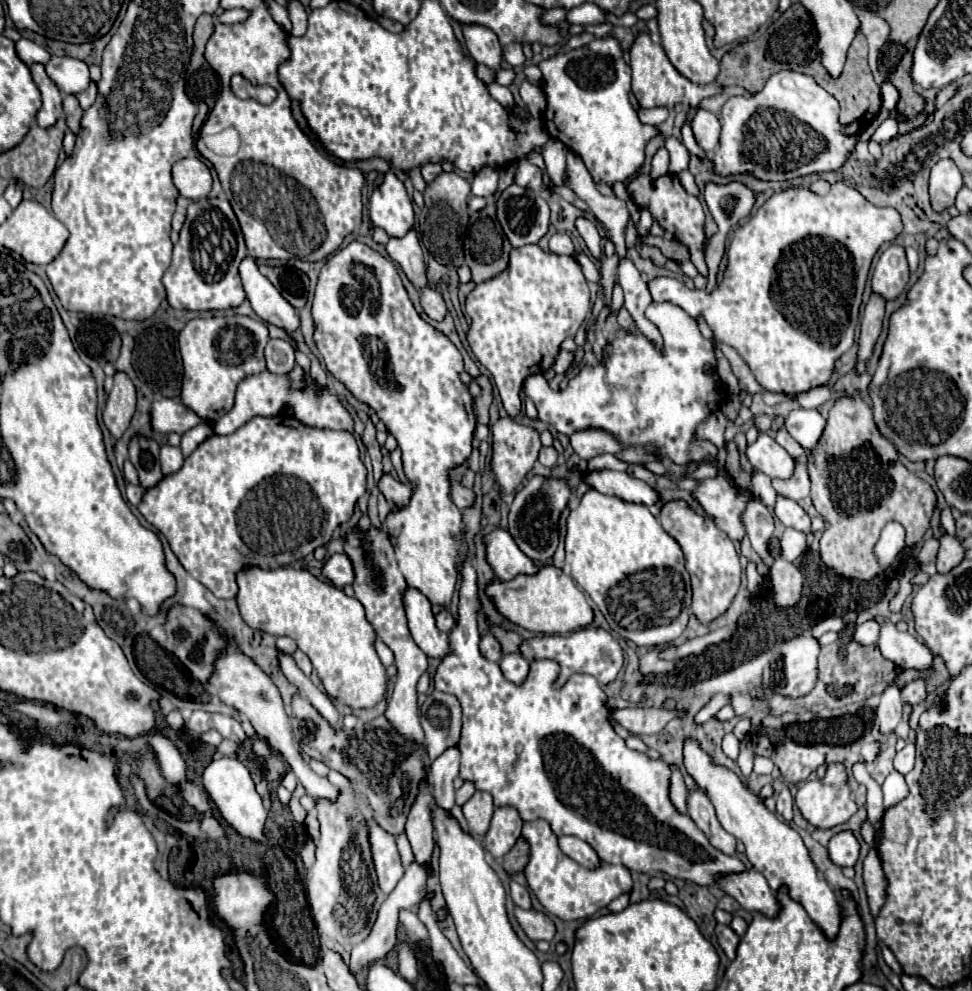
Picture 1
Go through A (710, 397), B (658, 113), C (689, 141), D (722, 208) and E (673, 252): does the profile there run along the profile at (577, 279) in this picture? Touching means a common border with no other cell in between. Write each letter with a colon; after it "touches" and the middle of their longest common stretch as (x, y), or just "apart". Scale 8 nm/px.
A: touches (529, 376)
B: apart
C: apart
D: apart
E: apart

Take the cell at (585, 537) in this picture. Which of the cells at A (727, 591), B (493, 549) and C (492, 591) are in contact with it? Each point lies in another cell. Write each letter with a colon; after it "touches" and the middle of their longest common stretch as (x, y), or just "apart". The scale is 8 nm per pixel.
A: touches (683, 558)
B: apart
C: touches (575, 581)

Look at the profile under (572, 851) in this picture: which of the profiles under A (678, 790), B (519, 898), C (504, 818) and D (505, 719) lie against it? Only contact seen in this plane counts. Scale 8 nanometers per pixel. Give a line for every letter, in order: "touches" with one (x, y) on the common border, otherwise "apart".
A: apart
B: apart
C: apart
D: touches (585, 842)

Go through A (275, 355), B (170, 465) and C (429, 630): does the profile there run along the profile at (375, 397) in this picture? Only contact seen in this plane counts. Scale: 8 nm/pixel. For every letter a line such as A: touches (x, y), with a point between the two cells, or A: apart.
A: apart
B: apart
C: touches (422, 593)

